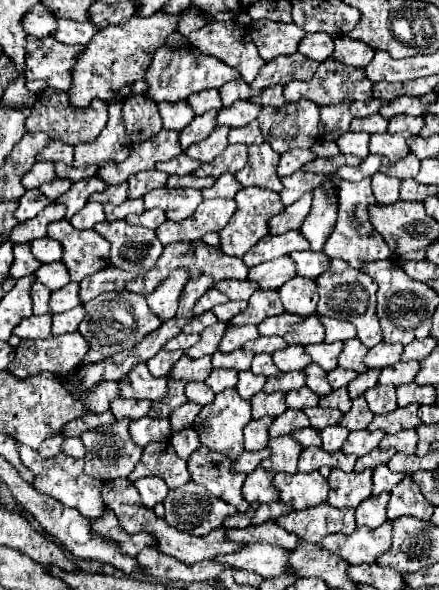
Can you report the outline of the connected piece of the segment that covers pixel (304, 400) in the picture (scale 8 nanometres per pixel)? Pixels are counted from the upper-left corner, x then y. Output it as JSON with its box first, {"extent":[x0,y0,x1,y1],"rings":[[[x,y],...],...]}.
{"extent":[287,386,319,410],"rings":[[[303,386],[301,390],[297,392],[289,392],[287,394],[287,408],[293,408],[293,410],[303,410],[303,408],[311,408],[319,402],[319,396],[313,394],[307,386]]]}

